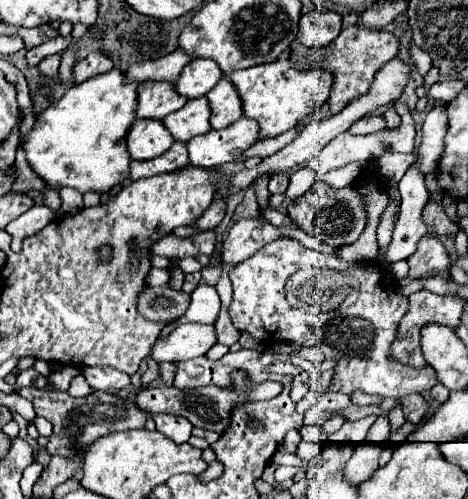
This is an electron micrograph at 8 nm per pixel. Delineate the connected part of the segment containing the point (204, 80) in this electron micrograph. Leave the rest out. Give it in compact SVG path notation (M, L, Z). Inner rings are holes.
M196 58L182 70L182 76L176 80L176 90L186 98L200 98L206 96L220 80L222 72L214 60Z

